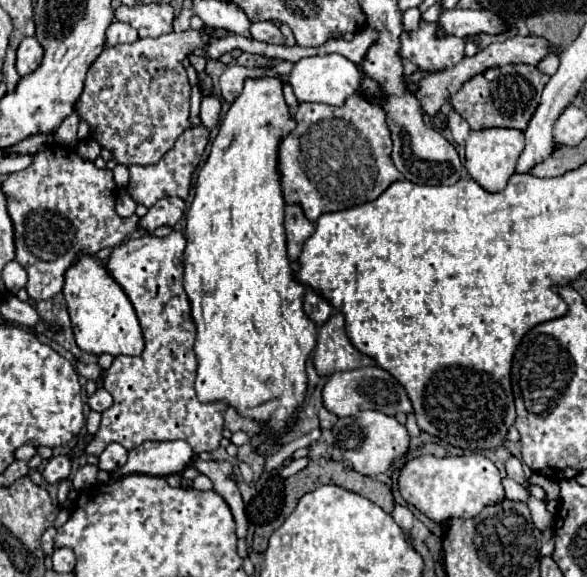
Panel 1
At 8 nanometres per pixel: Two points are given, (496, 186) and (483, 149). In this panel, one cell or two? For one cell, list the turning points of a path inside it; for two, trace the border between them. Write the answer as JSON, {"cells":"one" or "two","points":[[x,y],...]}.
{"cells":"one","points":[[490,167]]}

